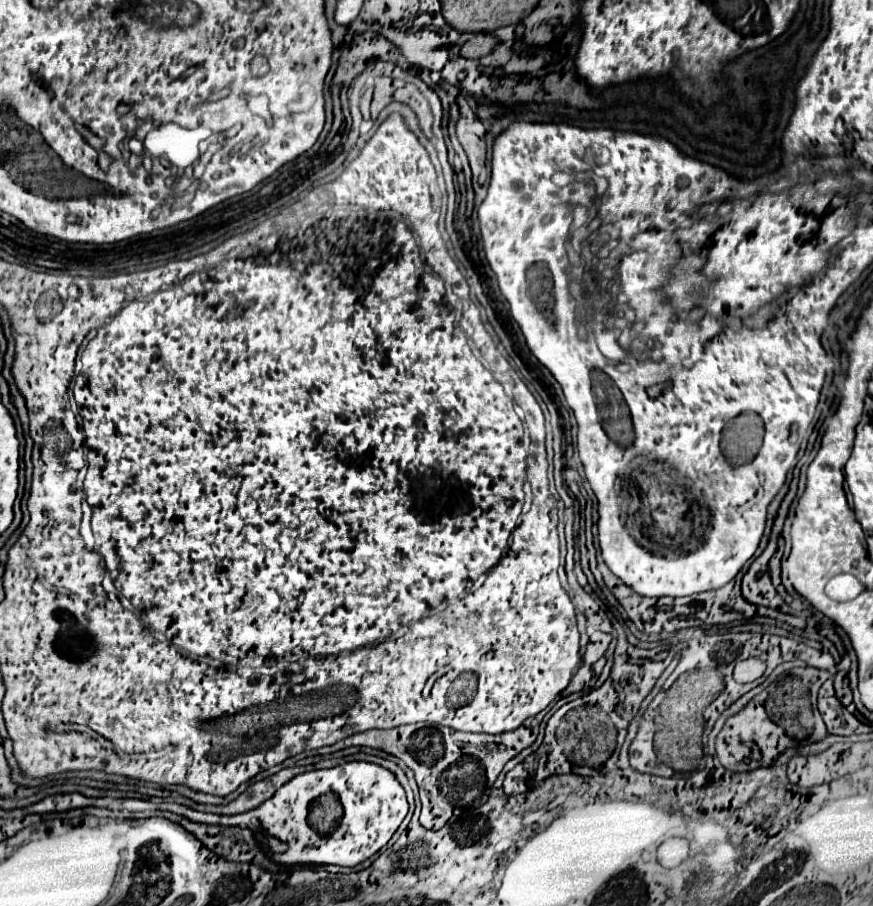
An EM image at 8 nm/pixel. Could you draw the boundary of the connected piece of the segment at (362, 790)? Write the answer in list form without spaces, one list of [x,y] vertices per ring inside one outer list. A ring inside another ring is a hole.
[[[351,761],[337,765],[333,769],[319,769],[319,771],[307,771],[303,775],[297,775],[291,779],[293,789],[279,789],[271,799],[267,799],[257,809],[251,809],[241,815],[213,815],[213,813],[199,813],[189,807],[177,805],[177,803],[155,803],[155,801],[143,801],[143,811],[171,811],[177,815],[187,817],[193,823],[205,823],[205,825],[227,825],[227,827],[249,827],[253,819],[259,821],[259,829],[265,835],[273,835],[279,841],[289,845],[287,853],[273,853],[271,859],[281,865],[341,865],[341,867],[355,867],[369,857],[373,857],[379,849],[383,849],[393,833],[399,829],[401,821],[405,819],[409,811],[409,803],[405,799],[405,791],[395,779],[395,775],[375,763],[365,761]],[[329,791],[335,791],[341,799],[341,805],[345,809],[343,819],[329,835],[319,835],[315,829],[307,823],[309,803],[325,795]]]

